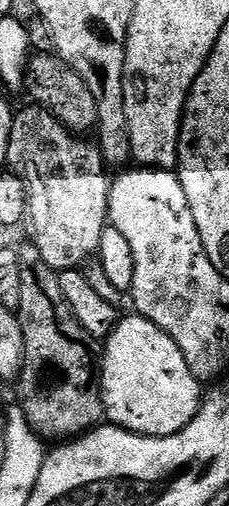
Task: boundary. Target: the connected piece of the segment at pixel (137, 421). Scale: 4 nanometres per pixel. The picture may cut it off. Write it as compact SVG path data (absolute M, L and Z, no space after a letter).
M138 314L130 315L116 323L104 343L97 383L106 419L114 427L139 436L172 436L199 413L200 381L189 370L179 348L158 326Z

